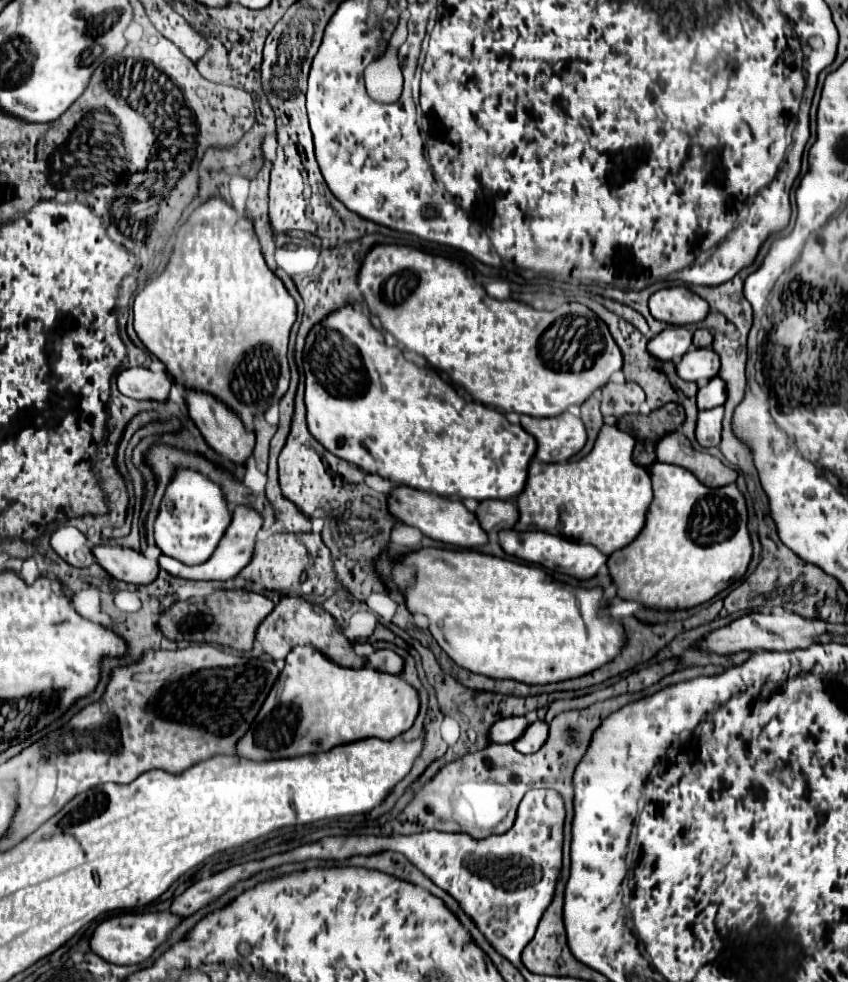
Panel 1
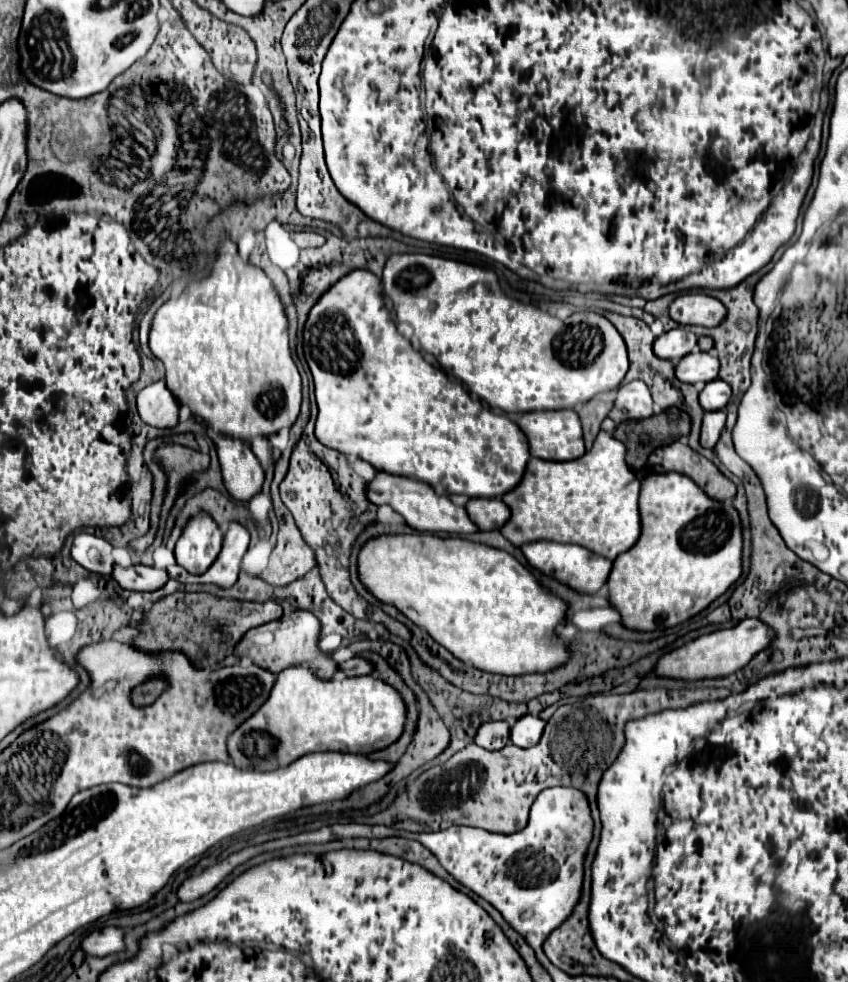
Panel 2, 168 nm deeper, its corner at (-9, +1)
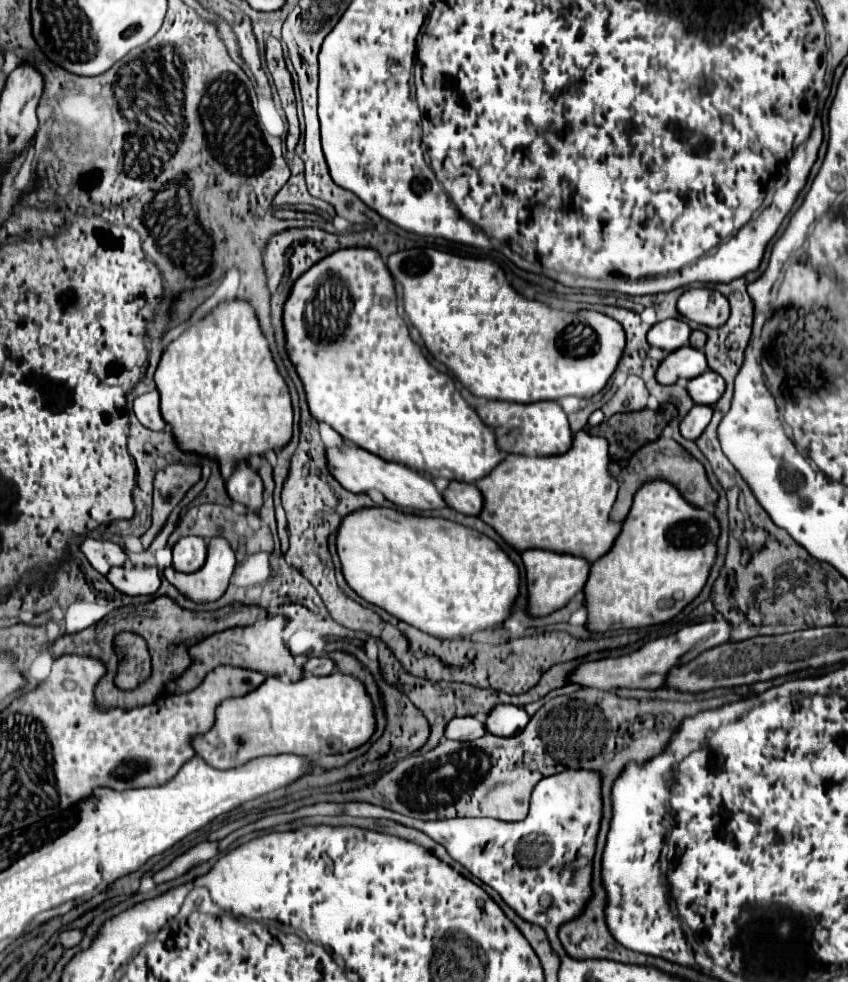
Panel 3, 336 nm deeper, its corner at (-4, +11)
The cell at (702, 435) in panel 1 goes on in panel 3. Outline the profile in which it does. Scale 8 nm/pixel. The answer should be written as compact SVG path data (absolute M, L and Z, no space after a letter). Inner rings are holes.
M694 406L686 418L680 422L680 434L686 438L686 440L696 440L704 428L708 426L712 418L712 408L710 406Z

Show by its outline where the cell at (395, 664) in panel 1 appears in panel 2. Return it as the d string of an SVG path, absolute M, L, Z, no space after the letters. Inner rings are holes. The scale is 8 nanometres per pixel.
M355 656L347 662L341 662L339 668L341 668L341 672L345 672L349 676L363 676L363 674L373 674L375 672L373 662L367 660L367 658L361 658L361 656Z

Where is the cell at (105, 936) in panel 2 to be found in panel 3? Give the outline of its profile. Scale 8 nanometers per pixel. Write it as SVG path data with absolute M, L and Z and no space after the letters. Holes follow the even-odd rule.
M64 930L64 932L60 932L60 944L64 948L76 946L80 942L80 938L82 938L82 932L80 930Z

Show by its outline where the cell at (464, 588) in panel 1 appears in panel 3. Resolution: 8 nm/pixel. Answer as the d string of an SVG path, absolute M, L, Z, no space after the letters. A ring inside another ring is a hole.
M360 508L360 510L354 510L350 514L346 514L342 520L340 520L340 526L338 526L338 534L336 534L336 552L338 552L338 558L342 562L342 574L348 582L348 586L366 602L390 612L392 616L396 616L398 620L422 630L422 632L430 632L430 636L438 636L438 638L464 638L464 636L470 636L478 630L486 630L490 626L498 626L500 622L504 622L510 614L510 608L512 608L512 602L516 600L518 596L518 568L516 564L506 556L506 552L494 542L490 540L488 536L480 534L478 530L472 530L472 528L466 528L462 524L456 524L452 520L444 520L444 518L432 518L432 516L418 516L418 514L408 514L408 512L398 512L394 508Z

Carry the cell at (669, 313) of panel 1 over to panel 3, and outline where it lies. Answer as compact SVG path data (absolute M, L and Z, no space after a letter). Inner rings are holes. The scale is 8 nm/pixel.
M690 288L678 300L678 310L688 320L698 324L720 328L730 318L730 304L718 292L710 288Z

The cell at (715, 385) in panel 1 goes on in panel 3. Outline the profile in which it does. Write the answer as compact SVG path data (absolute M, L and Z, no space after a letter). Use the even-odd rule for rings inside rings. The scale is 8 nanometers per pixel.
M706 370L702 376L696 376L694 380L688 380L686 390L694 404L712 406L724 392L724 378L718 376L718 372Z

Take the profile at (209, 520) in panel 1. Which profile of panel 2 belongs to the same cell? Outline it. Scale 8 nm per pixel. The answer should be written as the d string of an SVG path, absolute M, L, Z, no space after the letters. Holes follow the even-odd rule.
M205 510L187 520L175 544L177 564L191 574L203 574L217 558L223 544L223 532L215 530L215 520Z

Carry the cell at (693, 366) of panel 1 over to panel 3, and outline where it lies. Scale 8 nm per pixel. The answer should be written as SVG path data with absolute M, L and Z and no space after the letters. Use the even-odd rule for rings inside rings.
M682 346L670 352L658 366L658 384L676 384L676 380L692 380L708 370L706 356L702 350Z

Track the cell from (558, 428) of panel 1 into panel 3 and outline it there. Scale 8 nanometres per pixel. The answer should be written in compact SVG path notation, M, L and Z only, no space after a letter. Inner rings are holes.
M484 402L476 406L480 420L494 430L496 446L506 454L524 456L558 456L570 450L572 432L568 426L568 416L558 402L534 402L534 404L514 404L514 402Z

